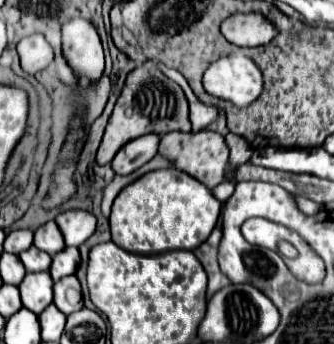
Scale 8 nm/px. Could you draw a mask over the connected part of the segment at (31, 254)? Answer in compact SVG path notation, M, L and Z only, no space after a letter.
M29 247L27 251L19 253L19 259L21 259L21 263L25 265L25 269L29 273L33 273L33 271L49 271L49 265L51 265L51 257L47 253L41 253L35 247Z

